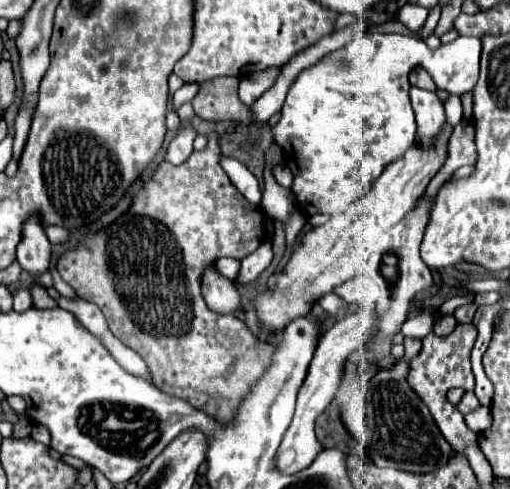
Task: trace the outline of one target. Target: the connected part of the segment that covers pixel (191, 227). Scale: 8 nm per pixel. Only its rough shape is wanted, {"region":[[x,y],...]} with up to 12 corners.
{"region":[[216,159],[160,163],[56,267],[152,383],[230,419],[274,345],[204,267],[266,239]]}

